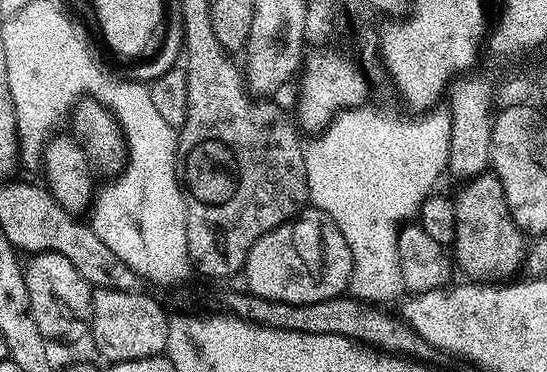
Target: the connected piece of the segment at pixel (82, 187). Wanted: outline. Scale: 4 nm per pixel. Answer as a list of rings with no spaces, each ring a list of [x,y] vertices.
[[[88,98],[81,101],[71,113],[73,133],[70,136],[54,135],[45,145],[43,157],[44,183],[50,194],[63,206],[63,210],[74,214],[88,209],[95,199],[95,185],[100,172],[116,174],[125,167],[127,145],[121,125],[108,108],[104,108],[98,100]]]

